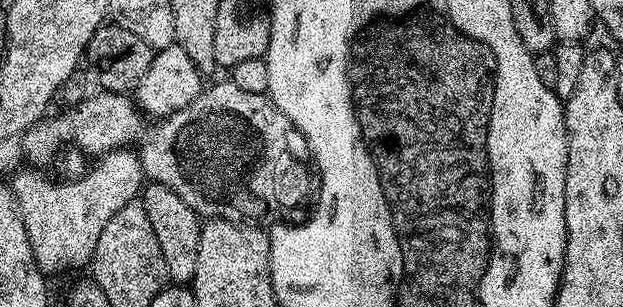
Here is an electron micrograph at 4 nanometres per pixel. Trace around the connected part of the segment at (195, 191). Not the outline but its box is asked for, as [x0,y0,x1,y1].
[139,81,315,225]

